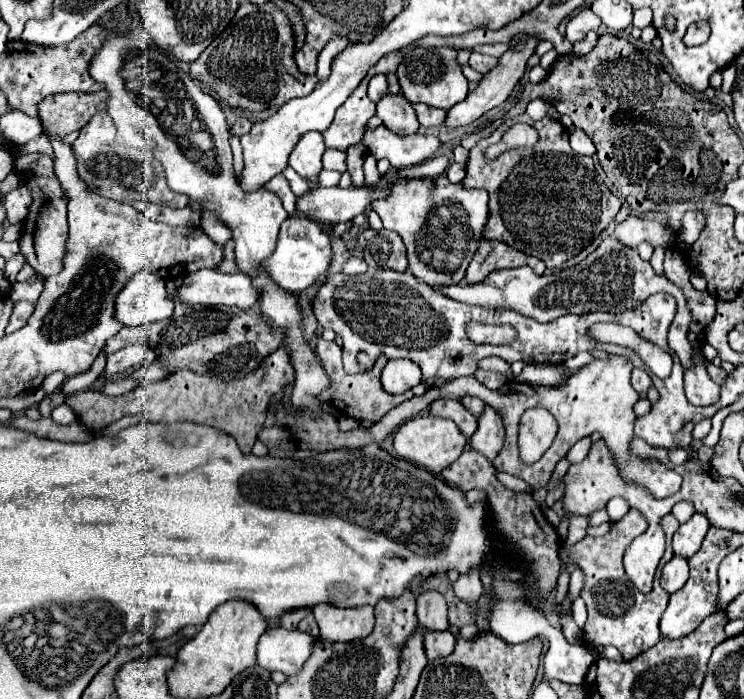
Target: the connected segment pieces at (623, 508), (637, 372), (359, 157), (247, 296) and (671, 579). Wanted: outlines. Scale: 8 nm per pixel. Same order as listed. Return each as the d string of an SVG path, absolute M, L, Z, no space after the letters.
M613 498L609 504L607 504L607 512L609 512L609 516L611 516L611 522L617 522L617 520L621 520L627 512L629 512L629 504L627 504L627 500L623 500L623 498Z
M633 368L631 384L633 384L633 388L635 388L639 394L643 394L643 392L647 392L647 388L651 386L651 378L649 378L649 374L647 374L645 370L641 370L641 368Z
M355 144L355 146L347 148L347 172L351 174L355 188L359 188L365 180L365 176L363 176L365 156L367 156L367 152L365 152L363 144Z
M203 268L185 276L183 286L177 290L181 302L185 304L203 304L203 306L237 306L237 308L253 308L261 290L253 286L253 276L247 272L223 274L215 268Z
M673 556L661 574L661 586L665 592L673 594L677 590L681 590L685 586L685 582L689 580L689 566L687 560L683 560L681 556Z

